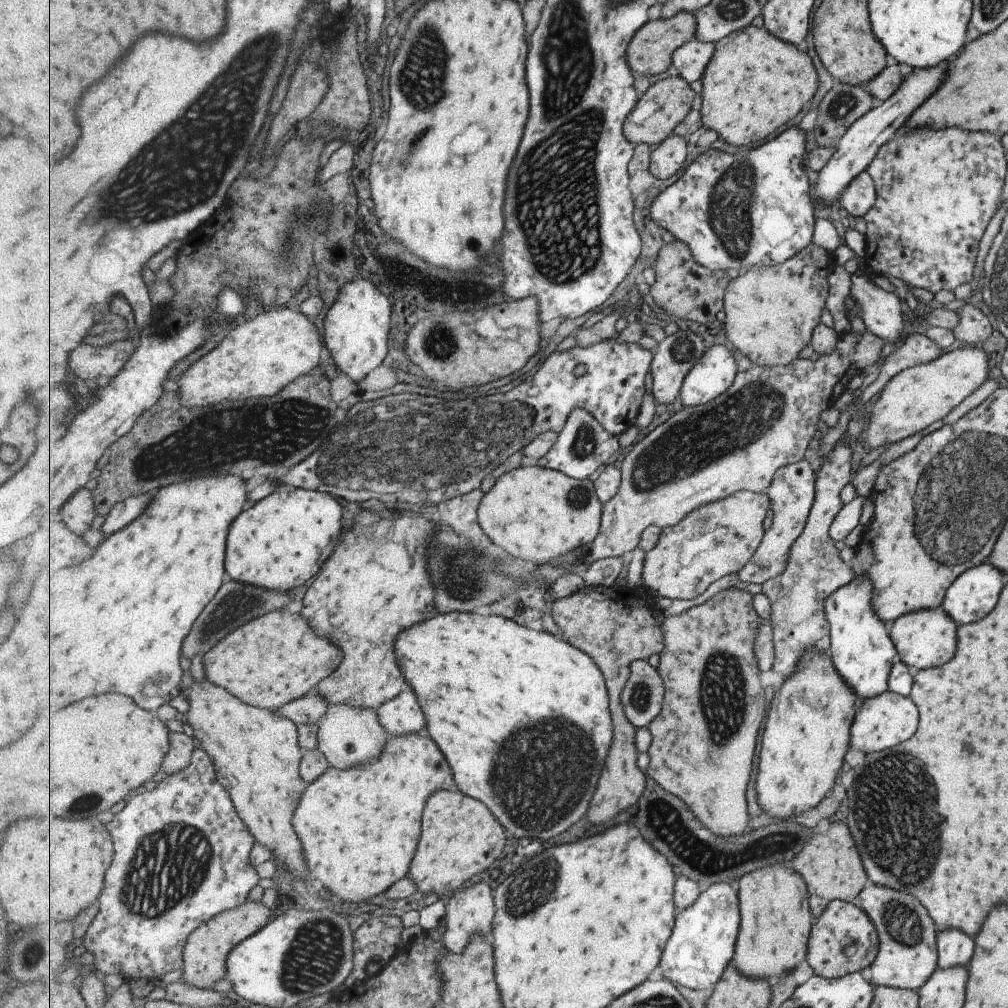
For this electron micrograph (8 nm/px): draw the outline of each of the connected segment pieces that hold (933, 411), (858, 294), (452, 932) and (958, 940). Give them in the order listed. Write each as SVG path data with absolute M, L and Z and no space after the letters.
M965 345L954 350L946 348L935 360L894 374L871 406L867 428L859 434L859 444L868 452L911 436L927 428L929 424L941 420L987 380L987 361L987 353L981 347Z
M854 275L850 279L848 296L859 306L864 328L877 336L881 343L886 341L894 345L900 341L909 326L905 317L901 317L901 305L893 293L877 287L865 276Z
M472 882L464 891L450 894L446 898L446 916L442 923L446 930L440 937L450 951L463 954L465 948L471 944L471 938L477 934L481 934L491 941L496 912L494 890L495 888L489 882L479 882L479 884Z
M945 930L935 934L935 948L937 951L936 968L951 968L951 966L966 967L973 956L973 942L971 938L963 936L959 930Z

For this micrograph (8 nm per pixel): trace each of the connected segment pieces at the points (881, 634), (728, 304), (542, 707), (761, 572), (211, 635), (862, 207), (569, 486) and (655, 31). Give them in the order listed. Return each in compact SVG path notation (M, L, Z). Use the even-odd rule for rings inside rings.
M863 576L847 582L847 585L829 594L822 602L826 612L830 634L828 656L838 671L839 678L857 694L859 700L867 700L883 694L887 677L896 661L896 650L888 635L888 625L877 618L871 604L871 582Z
M807 245L807 248L799 253L797 256L793 257L791 260L784 262L783 264L777 264L777 266L752 266L748 271L742 271L741 276L736 279L732 279L729 282L729 288L726 290L726 296L724 300L724 312L726 315L726 320L724 322L726 336L729 340L729 345L736 351L739 356L744 355L749 360L751 360L753 365L759 366L789 366L793 364L795 360L801 354L801 350L810 343L811 337L813 336L813 330L815 326L820 322L821 310L826 306L825 301L828 294L828 282L827 278L830 272L833 270L834 263L829 254L823 248L819 246Z
M453 612L453 614L441 614L437 618L431 618L425 624L419 624L415 630L405 630L399 634L395 642L395 654L401 666L401 672L407 680L407 685L411 686L417 694L419 704L424 707L427 718L431 718L431 728L427 722L426 733L433 736L433 740L439 748L446 754L454 771L455 785L467 796L481 800L491 812L511 830L512 834L519 838L539 838L539 840L551 840L571 826L575 826L589 810L589 804L595 796L595 790L601 778L601 772L605 768L609 750L613 746L613 736L615 736L614 718L611 718L609 710L609 690L607 690L606 680L599 670L599 665L591 655L573 646L567 639L557 634L555 631L535 631L519 624L513 619L507 619L500 615L478 613L479 616L469 616L463 612Z
M803 459L803 462L793 463L791 466L784 466L778 470L778 474L775 474L774 481L771 483L768 495L770 496L771 509L772 509L772 525L764 534L762 545L759 546L754 557L745 565L743 570L738 572L738 576L743 582L753 582L755 584L764 585L771 578L777 578L785 572L787 564L789 564L789 554L791 554L791 548L794 546L795 540L798 540L803 534L803 530L806 529L807 517L811 509L811 500L813 498L813 472L807 464L807 460Z
M229 580L223 583L221 590L213 601L206 606L201 616L195 622L191 634L187 636L185 644L183 644L183 655L181 657L191 659L196 654L207 654L211 648L215 648L215 644L219 644L219 640L228 637L229 632L235 632L235 628L243 626L245 622L249 622L251 618L261 618L263 612L271 612L277 608L283 608L285 604L289 604L288 592L281 590L267 590L267 588L259 588L251 584L245 585L237 580ZM247 586L247 590L245 590ZM245 592L247 592L247 600L245 600Z
M863 170L843 188L838 202L851 216L863 216L873 206L874 184L867 171Z
M519 466L501 476L483 500L478 521L491 540L515 558L537 566L591 544L602 526L603 506L596 484L563 472L533 466Z
M679 12L669 20L659 18L649 21L642 29L638 30L638 34L635 34L631 44L629 44L627 58L631 70L646 77L667 72L669 66L673 65L674 53L683 44L689 42L695 36L695 32L697 32L697 18L693 12Z

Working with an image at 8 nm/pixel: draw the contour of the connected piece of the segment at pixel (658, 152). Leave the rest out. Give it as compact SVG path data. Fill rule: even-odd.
M673 134L654 148L650 164L651 174L661 180L679 174L685 168L689 156L687 141L686 138Z

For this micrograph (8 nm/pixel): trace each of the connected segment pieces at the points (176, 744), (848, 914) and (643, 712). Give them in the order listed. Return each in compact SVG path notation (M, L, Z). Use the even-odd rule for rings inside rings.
M170 732L171 748L163 763L163 771L169 774L179 774L191 764L194 752L198 745L193 737L184 732Z
M835 900L827 914L817 916L807 942L807 964L813 974L836 979L847 973L862 972L873 962L878 950L878 938L870 918L859 907L851 903Z
M644 660L633 662L628 685L621 694L627 718L636 727L649 727L662 713L665 698L666 686L658 668Z

